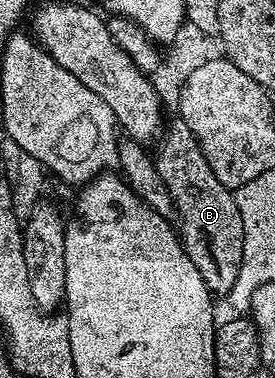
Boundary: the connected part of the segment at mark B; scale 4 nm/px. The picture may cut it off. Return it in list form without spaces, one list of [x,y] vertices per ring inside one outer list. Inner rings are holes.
[[[179,119],[167,122],[166,128],[158,138],[154,149],[154,160],[158,167],[158,175],[162,175],[162,183],[166,183],[166,191],[170,191],[175,220],[180,220],[178,236],[184,245],[186,255],[194,267],[198,267],[198,275],[206,283],[208,292],[213,295],[226,295],[234,287],[238,279],[238,271],[242,267],[244,254],[244,232],[242,231],[242,215],[238,211],[238,203],[233,190],[230,190],[210,171],[210,163],[206,163],[206,155],[202,155],[202,147],[198,139]]]

